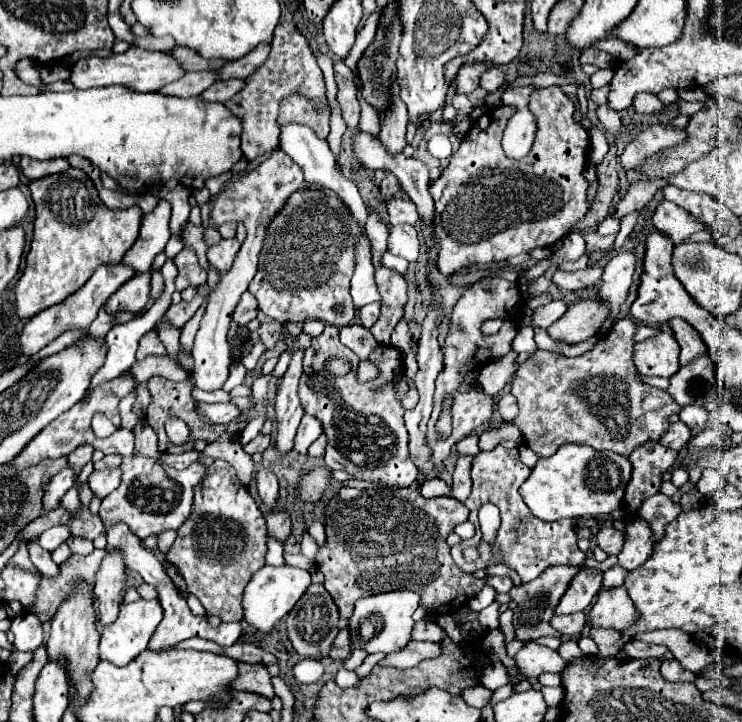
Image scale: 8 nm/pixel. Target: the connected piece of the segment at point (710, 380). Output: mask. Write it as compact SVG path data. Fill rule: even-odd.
M705 354L693 360L689 366L671 376L671 384L667 392L679 406L697 404L705 406L717 400L717 382L715 382L715 366L711 358Z

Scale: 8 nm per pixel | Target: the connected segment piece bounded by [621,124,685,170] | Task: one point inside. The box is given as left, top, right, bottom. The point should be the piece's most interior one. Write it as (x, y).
(657, 138)

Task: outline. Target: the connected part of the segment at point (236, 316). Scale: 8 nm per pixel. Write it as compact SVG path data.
M245 292L239 300L239 306L235 308L233 312L233 320L239 324L239 326L245 326L249 324L253 318L257 318L257 298L253 298L253 294Z

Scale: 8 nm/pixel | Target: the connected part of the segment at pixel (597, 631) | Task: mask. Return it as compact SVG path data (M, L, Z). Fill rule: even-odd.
M591 628L591 634L589 634L595 644L599 646L599 654L601 656L611 656L611 654L619 654L625 640L621 638L621 634L613 628Z

